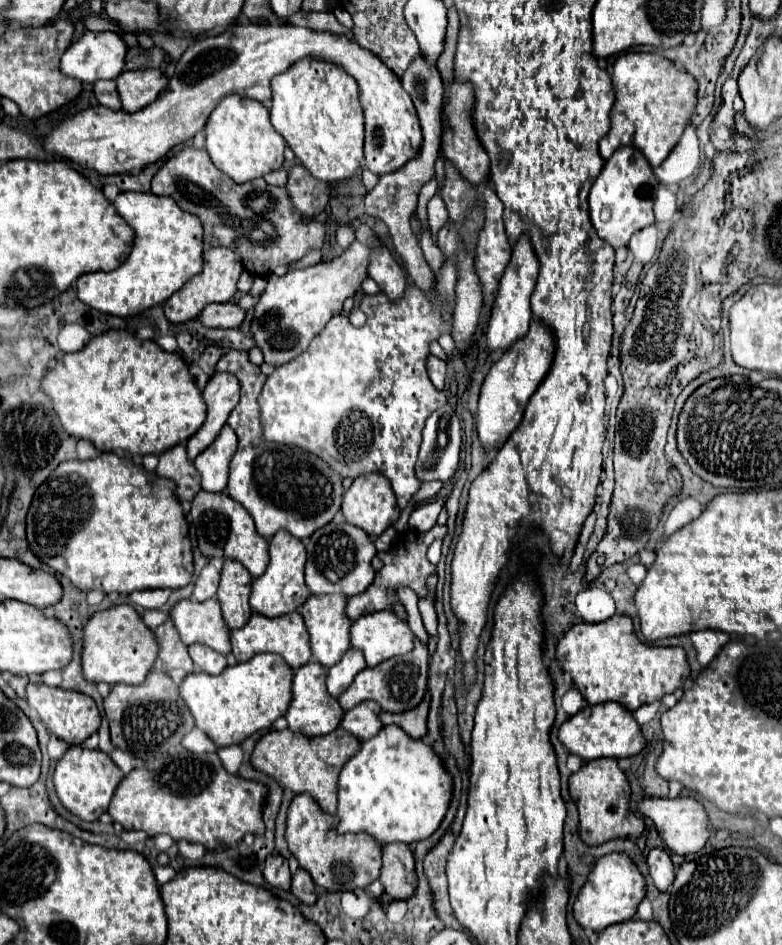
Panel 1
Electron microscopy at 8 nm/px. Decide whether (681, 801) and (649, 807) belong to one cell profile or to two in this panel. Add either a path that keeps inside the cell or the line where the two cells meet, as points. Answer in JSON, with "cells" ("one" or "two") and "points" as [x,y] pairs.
{"cells":"one","points":[[665,804]]}

